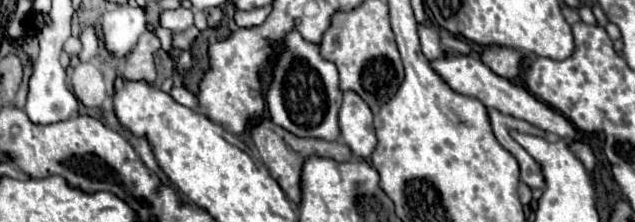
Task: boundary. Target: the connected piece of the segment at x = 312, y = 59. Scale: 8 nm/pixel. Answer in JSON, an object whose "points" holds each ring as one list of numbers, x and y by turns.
{"points":[[291,32,279,48,277,66,273,70,273,82,265,96,271,120,299,138,321,138,329,142,337,140,337,114,341,108,341,96,343,94,339,90,337,68,325,58,321,58,319,46]]}

